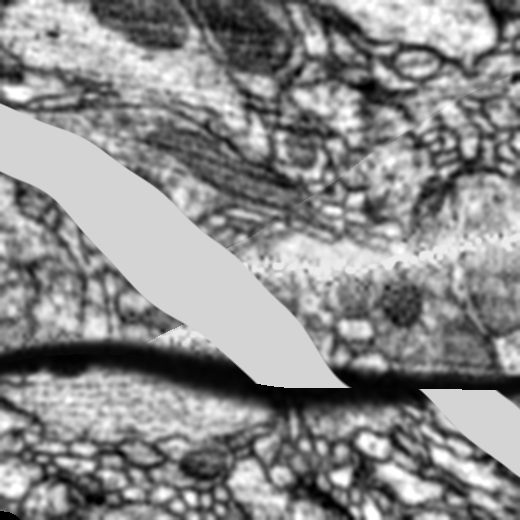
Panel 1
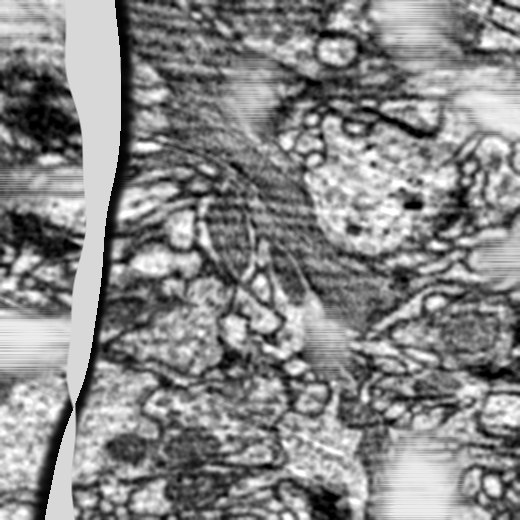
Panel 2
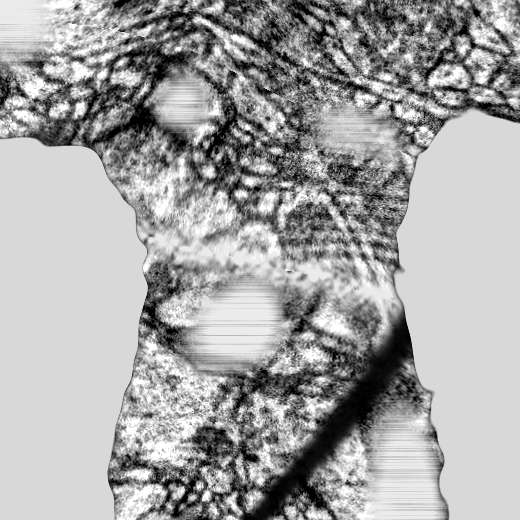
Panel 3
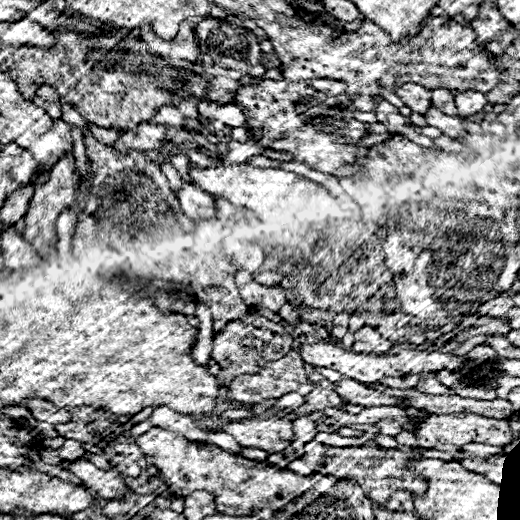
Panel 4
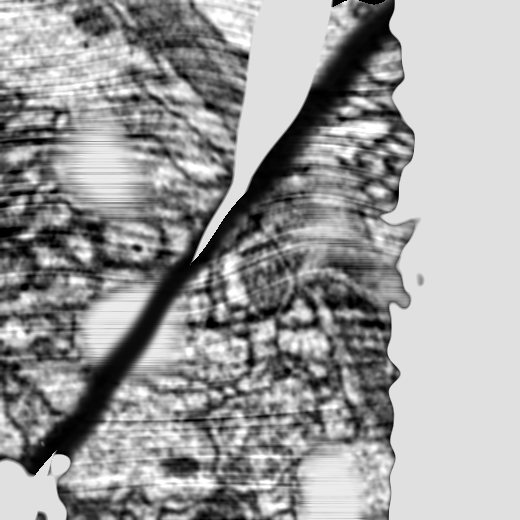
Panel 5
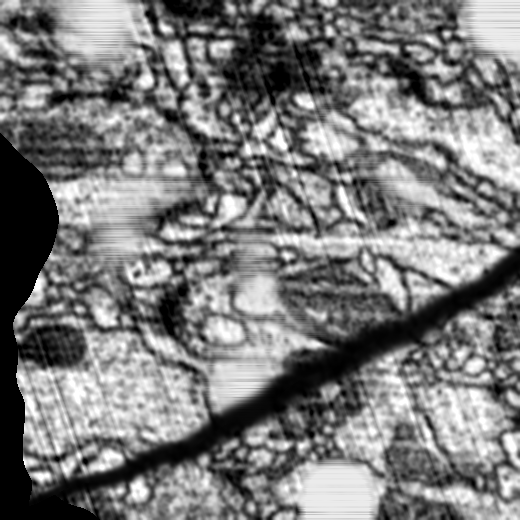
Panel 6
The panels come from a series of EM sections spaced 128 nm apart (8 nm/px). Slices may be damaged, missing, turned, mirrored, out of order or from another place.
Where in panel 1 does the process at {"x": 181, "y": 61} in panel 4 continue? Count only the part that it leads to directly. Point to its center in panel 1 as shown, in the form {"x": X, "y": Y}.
{"x": 252, "y": 150}

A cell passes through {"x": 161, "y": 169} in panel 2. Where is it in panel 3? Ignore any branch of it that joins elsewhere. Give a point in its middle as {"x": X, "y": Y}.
{"x": 266, "y": 203}

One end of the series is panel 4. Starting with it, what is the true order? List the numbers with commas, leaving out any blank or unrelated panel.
4, 1, 5, 2, 3, 6

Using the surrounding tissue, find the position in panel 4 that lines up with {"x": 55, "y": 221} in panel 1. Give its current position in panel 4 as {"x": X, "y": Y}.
{"x": 34, "y": 97}

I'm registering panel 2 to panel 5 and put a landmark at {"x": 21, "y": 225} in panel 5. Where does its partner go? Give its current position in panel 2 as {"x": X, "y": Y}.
{"x": 0, "y": 227}

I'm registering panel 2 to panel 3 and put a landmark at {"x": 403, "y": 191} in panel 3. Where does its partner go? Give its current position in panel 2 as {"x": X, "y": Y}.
{"x": 284, "y": 167}

